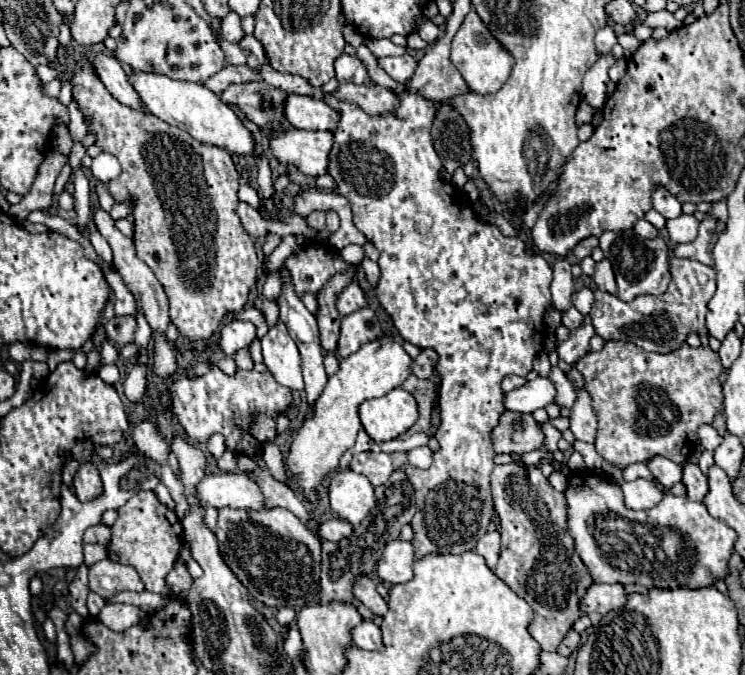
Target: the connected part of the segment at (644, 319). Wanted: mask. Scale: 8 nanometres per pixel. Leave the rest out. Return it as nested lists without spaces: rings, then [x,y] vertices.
[[[670,259],[670,285],[662,295],[642,295],[630,303],[620,301],[616,295],[594,289],[595,303],[592,305],[590,317],[596,333],[604,341],[632,341],[644,351],[670,353],[676,351],[688,333],[698,333],[704,337],[708,331],[704,327],[704,317],[708,311],[708,301],[716,293],[716,271],[704,263],[690,259]]]

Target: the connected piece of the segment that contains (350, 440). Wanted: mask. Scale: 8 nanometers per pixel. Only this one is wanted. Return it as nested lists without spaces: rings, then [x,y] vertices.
[[[380,337],[362,345],[354,355],[340,361],[338,373],[328,377],[328,383],[314,403],[312,415],[304,419],[290,445],[286,467],[298,481],[302,495],[308,503],[318,503],[318,487],[324,477],[338,469],[338,459],[354,445],[358,431],[362,429],[358,419],[358,407],[364,399],[382,397],[390,389],[398,387],[410,375],[410,357],[398,341],[392,337]]]

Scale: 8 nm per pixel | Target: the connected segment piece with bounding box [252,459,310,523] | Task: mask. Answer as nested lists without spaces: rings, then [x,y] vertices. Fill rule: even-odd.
[[[254,459],[254,463],[256,463],[256,469],[252,471],[252,475],[254,475],[254,481],[258,483],[258,487],[264,495],[264,505],[268,509],[284,507],[284,509],[292,511],[302,523],[306,523],[310,519],[310,515],[306,513],[304,503],[294,495],[294,491],[286,483],[276,481],[272,477],[272,473],[268,471],[264,459]]]

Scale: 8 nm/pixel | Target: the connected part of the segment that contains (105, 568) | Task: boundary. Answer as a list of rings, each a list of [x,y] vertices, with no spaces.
[[[102,559],[90,567],[88,573],[88,589],[98,593],[104,599],[114,597],[122,591],[144,591],[144,583],[138,573],[130,565],[112,563],[110,559]]]

